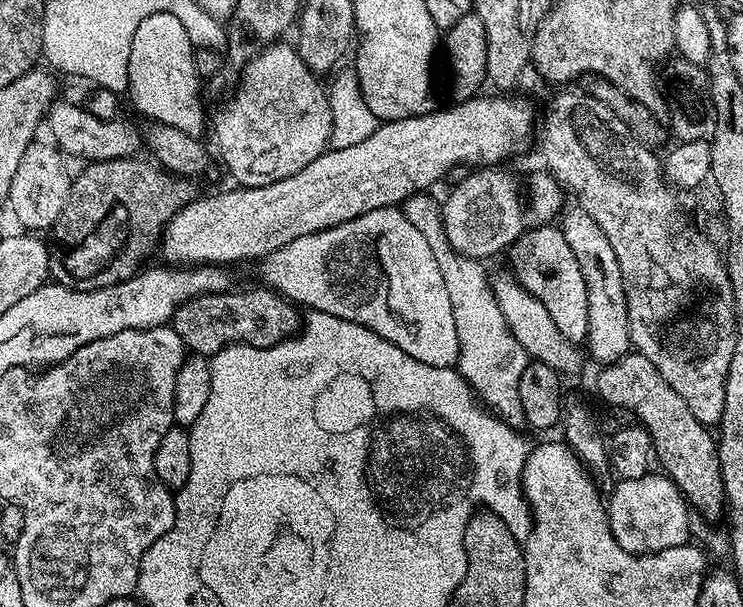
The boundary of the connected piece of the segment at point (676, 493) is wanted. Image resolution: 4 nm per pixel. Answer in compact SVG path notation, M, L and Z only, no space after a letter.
M649 472L640 478L620 480L607 501L608 520L615 540L636 555L660 552L687 543L690 536L690 506L674 481L665 473Z

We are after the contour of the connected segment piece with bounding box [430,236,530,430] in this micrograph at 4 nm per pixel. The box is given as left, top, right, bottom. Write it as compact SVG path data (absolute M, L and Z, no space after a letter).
M436 236L430 246L439 250L436 255L438 270L444 272L446 294L450 294L450 306L454 310L454 326L460 343L458 371L473 393L499 419L510 427L520 430L525 427L522 398L518 398L518 378L522 370L530 363L530 357L524 347L512 336L498 310L492 294L490 276L484 273L485 265L470 262L467 256L455 255L450 242L444 236Z

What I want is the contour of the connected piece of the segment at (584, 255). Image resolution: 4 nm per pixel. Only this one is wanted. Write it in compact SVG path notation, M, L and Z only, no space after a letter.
M573 206L568 213L563 213L558 227L574 250L574 258L578 258L578 270L582 270L582 278L586 282L588 295L588 334L586 345L588 352L597 360L597 365L605 366L622 359L632 348L630 326L628 325L628 303L622 286L622 270L618 270L618 258L614 255L614 246L610 246L610 238L602 232L602 226L594 222L594 218L584 208Z

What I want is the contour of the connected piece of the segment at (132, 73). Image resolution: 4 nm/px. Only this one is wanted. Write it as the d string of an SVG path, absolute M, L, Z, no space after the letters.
M169 12L150 14L144 18L141 25L134 32L134 41L131 42L130 62L128 63L128 95L130 94L135 108L142 114L150 117L151 121L172 125L189 134L190 137L201 139L205 128L206 116L202 114L200 102L201 77L197 74L196 47L190 42L186 28L178 18Z

